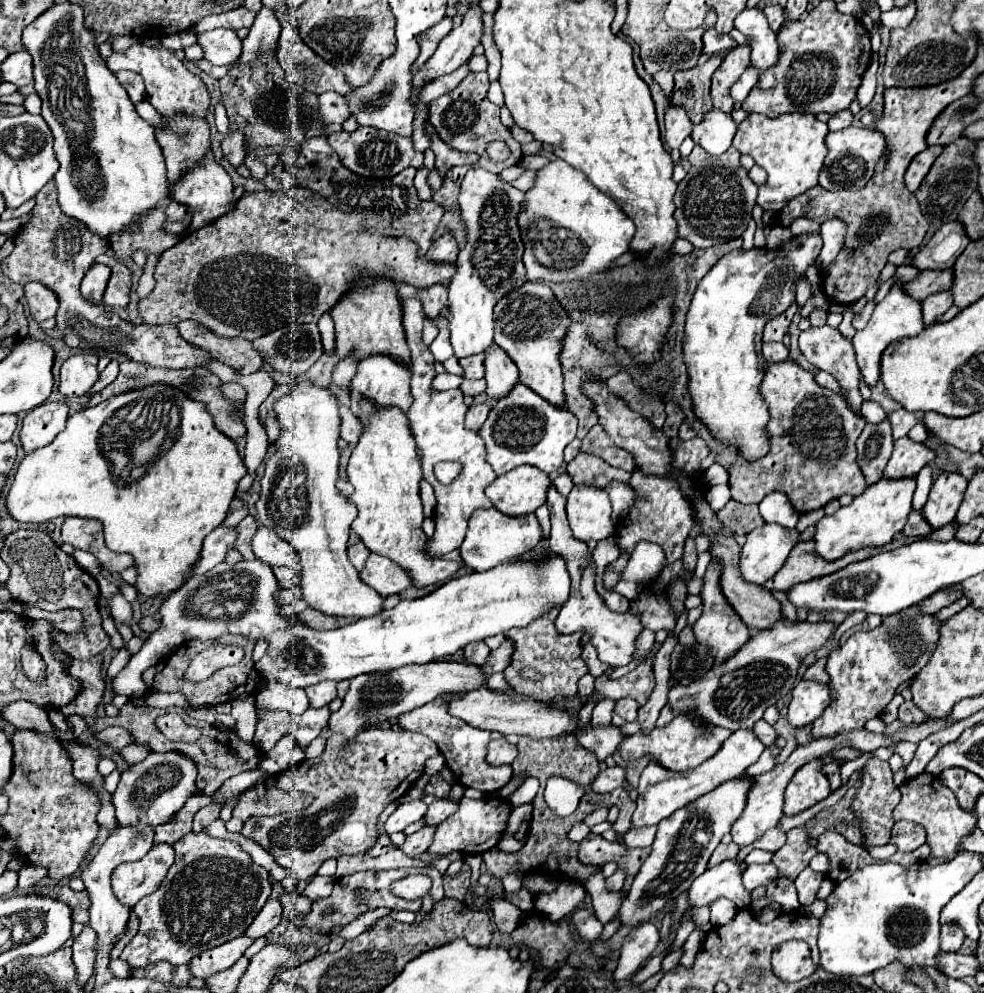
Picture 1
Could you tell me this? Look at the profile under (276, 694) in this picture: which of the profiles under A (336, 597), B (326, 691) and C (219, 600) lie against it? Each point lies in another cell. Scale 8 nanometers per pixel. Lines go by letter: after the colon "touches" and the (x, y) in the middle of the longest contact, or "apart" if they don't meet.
A: apart
B: touches (307, 697)
C: touches (297, 687)

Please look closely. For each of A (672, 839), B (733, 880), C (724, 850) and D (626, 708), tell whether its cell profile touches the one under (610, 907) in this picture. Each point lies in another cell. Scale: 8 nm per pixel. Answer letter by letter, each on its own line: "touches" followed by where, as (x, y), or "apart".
A: touches (626, 893)
B: apart
C: apart
D: apart

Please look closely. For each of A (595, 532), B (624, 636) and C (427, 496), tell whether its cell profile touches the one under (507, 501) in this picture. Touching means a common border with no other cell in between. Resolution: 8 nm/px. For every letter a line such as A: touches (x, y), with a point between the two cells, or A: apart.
A: apart
B: touches (546, 494)
C: apart

